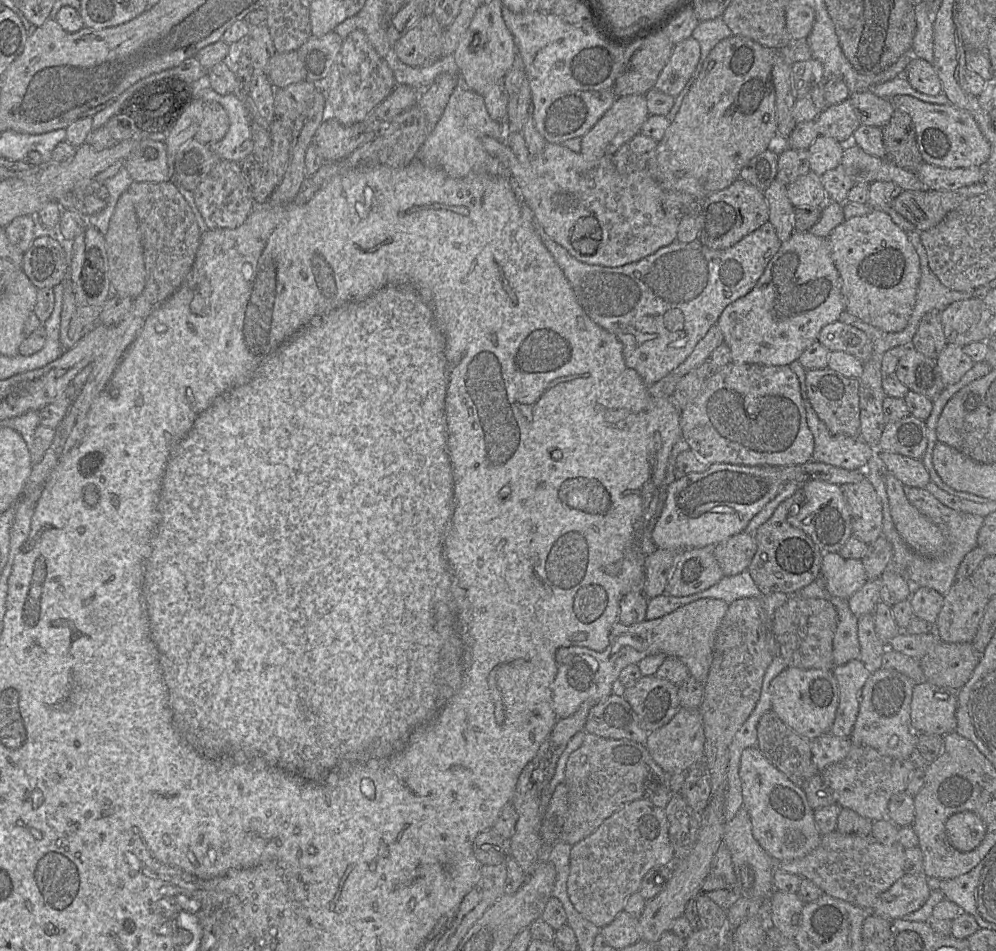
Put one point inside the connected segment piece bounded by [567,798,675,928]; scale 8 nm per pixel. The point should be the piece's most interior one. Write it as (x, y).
(606, 868)

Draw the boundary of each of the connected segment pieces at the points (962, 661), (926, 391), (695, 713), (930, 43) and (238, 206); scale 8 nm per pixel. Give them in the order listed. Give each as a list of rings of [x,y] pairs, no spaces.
[[[938,641],[919,662],[926,681],[958,691],[970,678],[979,659],[980,654],[971,642]]]
[[[912,346],[900,358],[894,375],[910,391],[936,398],[945,388],[936,359],[926,357]]]
[[[680,708],[666,725],[649,732],[645,747],[653,760],[667,774],[687,772],[695,763],[703,762],[704,730],[702,715],[699,708]]]
[[[922,1],[915,5],[916,30],[912,44],[912,54],[929,63],[934,59],[933,8]]]
[[[220,160],[193,193],[198,211],[209,230],[239,227],[249,216],[254,202],[252,187],[247,184],[240,164],[229,160]]]

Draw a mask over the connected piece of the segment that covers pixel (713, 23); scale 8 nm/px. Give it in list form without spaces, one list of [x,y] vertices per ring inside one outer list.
[[[722,17],[699,22],[697,27],[693,30],[691,37],[699,42],[700,45],[700,59],[696,66],[695,71],[686,83],[683,90],[674,99],[674,105],[670,112],[665,116],[672,122],[678,113],[684,97],[689,92],[691,86],[698,78],[704,62],[709,55],[710,51],[723,39],[732,36],[733,33],[726,25]]]

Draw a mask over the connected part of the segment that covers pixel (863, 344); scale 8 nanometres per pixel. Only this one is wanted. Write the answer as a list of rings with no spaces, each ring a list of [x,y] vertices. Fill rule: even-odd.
[[[839,321],[823,326],[817,342],[830,352],[851,354],[862,363],[869,360],[873,351],[872,342],[863,331]]]

